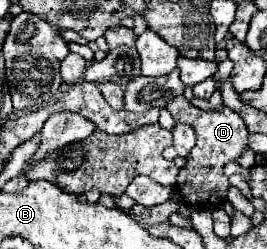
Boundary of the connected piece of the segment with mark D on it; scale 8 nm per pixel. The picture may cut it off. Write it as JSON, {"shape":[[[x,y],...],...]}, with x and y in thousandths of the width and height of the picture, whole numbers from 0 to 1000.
{"shape":[[[659,386],[629,410],[629,442],[652,466],[659,490],[712,498],[742,546],[742,570],[712,627],[697,635],[697,667],[667,699],[667,739],[659,763],[682,779],[682,803],[719,827],[727,843],[787,843],[816,835],[846,803],[846,771],[861,755],[854,715],[831,699],[846,651],[891,643],[906,618],[906,594],[929,578],[929,514],[899,458],[884,458],[861,434],[824,434],[824,442],[749,442],[727,434],[689,386]]]}

